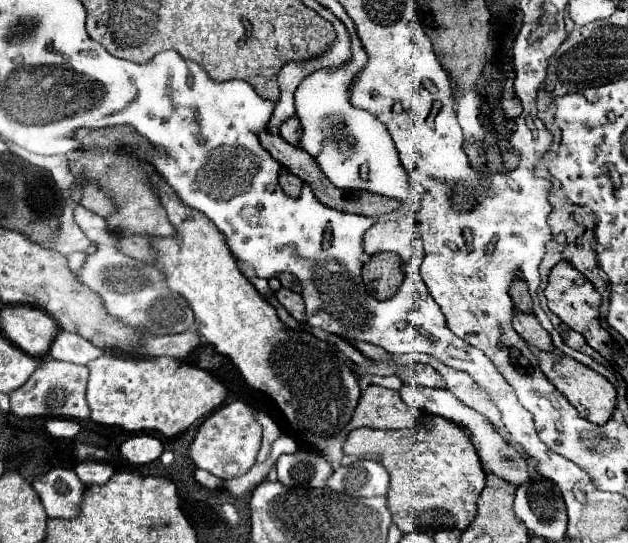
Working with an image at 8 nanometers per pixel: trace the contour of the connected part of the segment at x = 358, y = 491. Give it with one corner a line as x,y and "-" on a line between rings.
357,460
341,466
327,480
327,486
335,492
347,492
351,496
385,496
389,490
389,474
383,464
373,460

